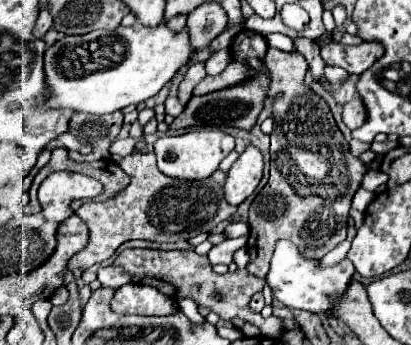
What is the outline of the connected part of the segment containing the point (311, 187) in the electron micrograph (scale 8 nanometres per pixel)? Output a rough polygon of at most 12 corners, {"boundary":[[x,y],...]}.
{"boundary":[[268,48],[270,180],[250,204],[248,272],[276,240],[322,258],[346,238],[368,170],[306,84]]}

